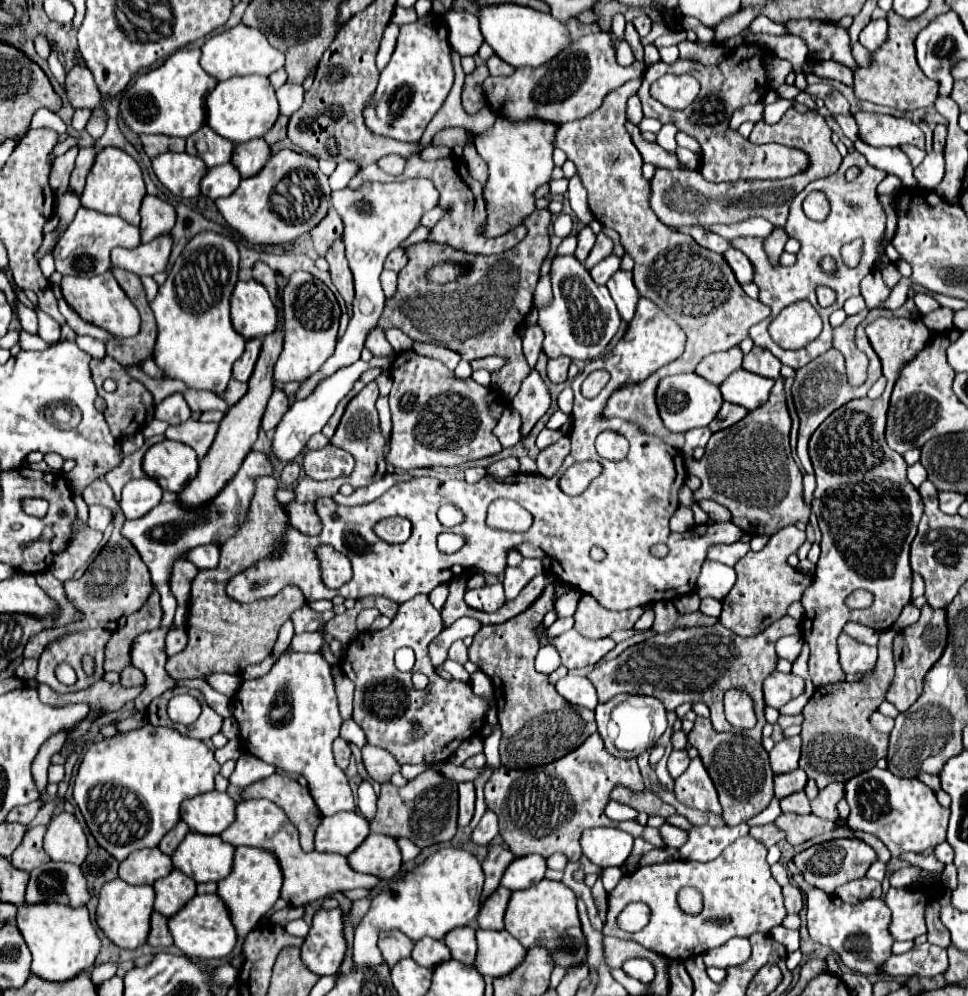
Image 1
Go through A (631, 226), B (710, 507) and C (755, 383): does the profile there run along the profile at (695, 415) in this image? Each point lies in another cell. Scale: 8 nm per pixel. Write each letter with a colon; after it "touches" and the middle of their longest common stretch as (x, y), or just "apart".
A: touches (657, 405)
B: apart
C: touches (721, 393)

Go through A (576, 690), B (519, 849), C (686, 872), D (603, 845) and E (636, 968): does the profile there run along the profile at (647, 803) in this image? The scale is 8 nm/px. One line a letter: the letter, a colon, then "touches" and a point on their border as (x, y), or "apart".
A: apart
B: touches (625, 788)
C: apart
D: apart
E: apart

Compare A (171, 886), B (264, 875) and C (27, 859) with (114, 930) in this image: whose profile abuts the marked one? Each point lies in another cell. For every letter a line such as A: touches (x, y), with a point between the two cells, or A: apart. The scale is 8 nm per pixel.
A: touches (154, 897)
B: apart
C: apart

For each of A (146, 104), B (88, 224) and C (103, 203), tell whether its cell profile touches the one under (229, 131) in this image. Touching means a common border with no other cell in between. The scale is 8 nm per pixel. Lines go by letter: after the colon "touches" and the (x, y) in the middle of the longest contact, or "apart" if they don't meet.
A: touches (205, 103)
B: apart
C: apart

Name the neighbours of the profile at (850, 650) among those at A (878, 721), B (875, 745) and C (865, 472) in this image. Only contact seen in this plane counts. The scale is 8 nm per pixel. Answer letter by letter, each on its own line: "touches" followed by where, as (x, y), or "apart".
A: apart
B: touches (877, 657)
C: touches (837, 655)

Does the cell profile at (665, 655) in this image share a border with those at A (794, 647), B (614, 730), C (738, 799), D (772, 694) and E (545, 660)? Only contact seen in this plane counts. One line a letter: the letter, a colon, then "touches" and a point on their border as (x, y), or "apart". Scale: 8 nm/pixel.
A: touches (781, 637)
B: touches (638, 694)
C: touches (719, 731)
D: touches (762, 687)
E: apart

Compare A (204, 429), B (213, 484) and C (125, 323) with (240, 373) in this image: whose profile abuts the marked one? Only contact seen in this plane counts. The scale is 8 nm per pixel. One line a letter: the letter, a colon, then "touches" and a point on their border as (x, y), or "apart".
A: apart
B: touches (256, 361)
C: apart

